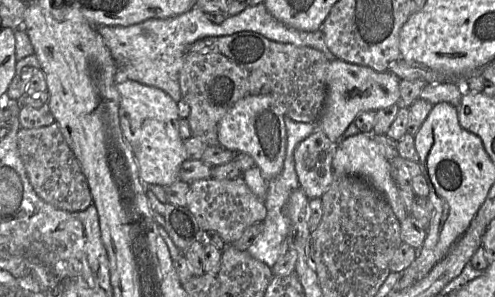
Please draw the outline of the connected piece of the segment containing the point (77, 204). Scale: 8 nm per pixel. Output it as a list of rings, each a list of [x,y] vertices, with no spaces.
[[[56,121],[41,128],[21,128],[17,134],[17,147],[29,181],[41,199],[68,212],[83,211],[93,205],[87,178]]]

